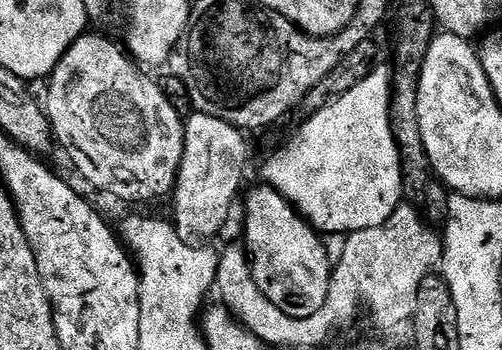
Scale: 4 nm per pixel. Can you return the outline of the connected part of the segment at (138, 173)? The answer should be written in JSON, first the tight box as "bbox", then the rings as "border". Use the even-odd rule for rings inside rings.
{"bbox":[46,35,186,204],"border":[[[80,35],[47,80],[46,110],[55,142],[64,146],[63,154],[98,188],[136,204],[143,199],[167,196],[176,186],[183,159],[186,119],[176,112],[167,93],[147,75],[149,72],[137,66],[129,52],[121,44],[120,47],[104,35]]]}

